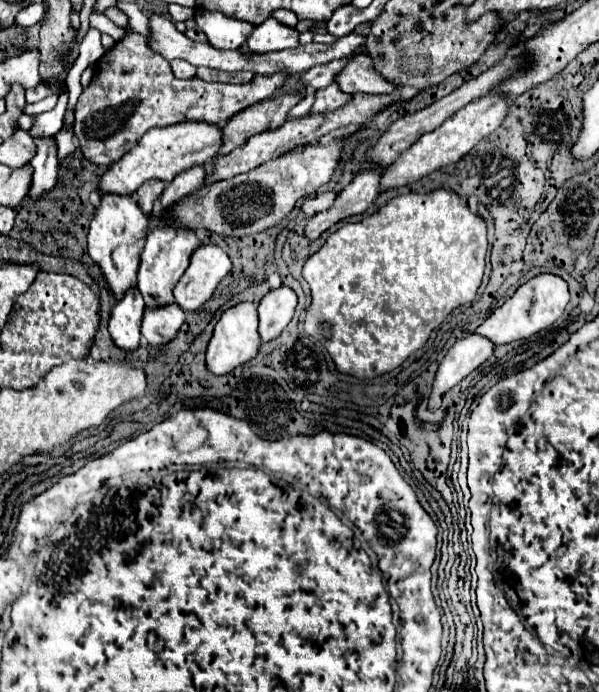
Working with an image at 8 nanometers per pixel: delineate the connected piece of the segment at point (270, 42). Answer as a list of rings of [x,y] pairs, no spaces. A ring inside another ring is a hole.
[[[268,17],[262,25],[258,25],[246,41],[246,47],[256,53],[282,51],[300,45],[300,31],[296,27],[288,27],[274,17]]]

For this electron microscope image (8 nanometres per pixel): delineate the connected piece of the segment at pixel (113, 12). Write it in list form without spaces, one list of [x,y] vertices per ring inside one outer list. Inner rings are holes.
[[[117,6],[108,8],[104,14],[120,28],[124,28],[128,23],[127,16]]]

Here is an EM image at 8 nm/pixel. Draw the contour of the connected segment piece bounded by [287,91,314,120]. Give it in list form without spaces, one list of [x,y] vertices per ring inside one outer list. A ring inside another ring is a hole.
[[[311,91],[310,95],[306,95],[305,99],[295,105],[287,115],[287,120],[298,119],[304,117],[310,112],[310,109],[314,102],[314,91]]]

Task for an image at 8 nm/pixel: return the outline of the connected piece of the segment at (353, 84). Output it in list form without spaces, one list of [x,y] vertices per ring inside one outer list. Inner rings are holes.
[[[366,53],[356,55],[336,77],[336,83],[344,93],[370,93],[370,95],[384,95],[394,93],[396,85],[380,75],[380,71],[372,65],[372,57]]]

